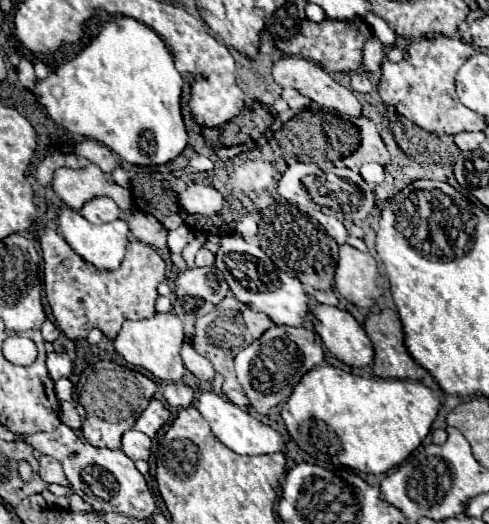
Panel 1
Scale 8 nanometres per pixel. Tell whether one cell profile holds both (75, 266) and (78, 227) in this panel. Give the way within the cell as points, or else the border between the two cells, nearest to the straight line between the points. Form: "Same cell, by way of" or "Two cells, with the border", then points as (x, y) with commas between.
Two cells, with the border (58, 230), (65, 238), (65, 241), (71, 246), (71, 249), (81, 259), (88, 261), (97, 269), (115, 271)

